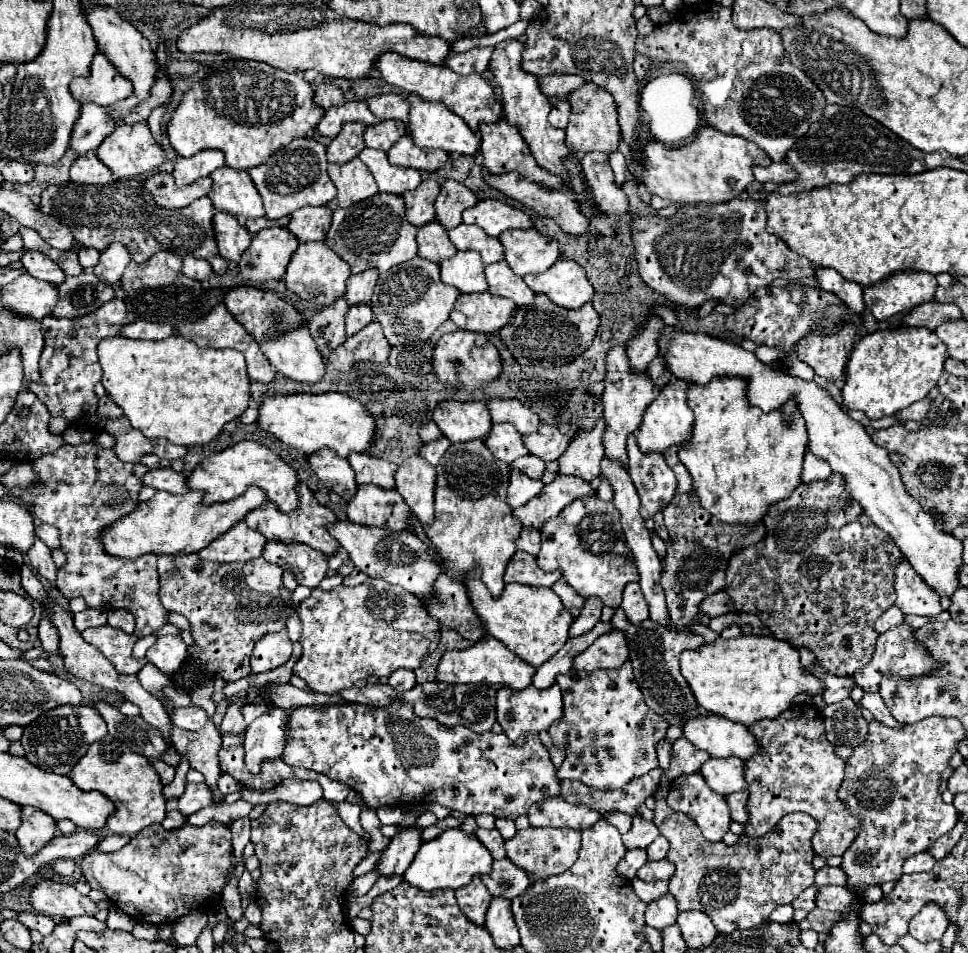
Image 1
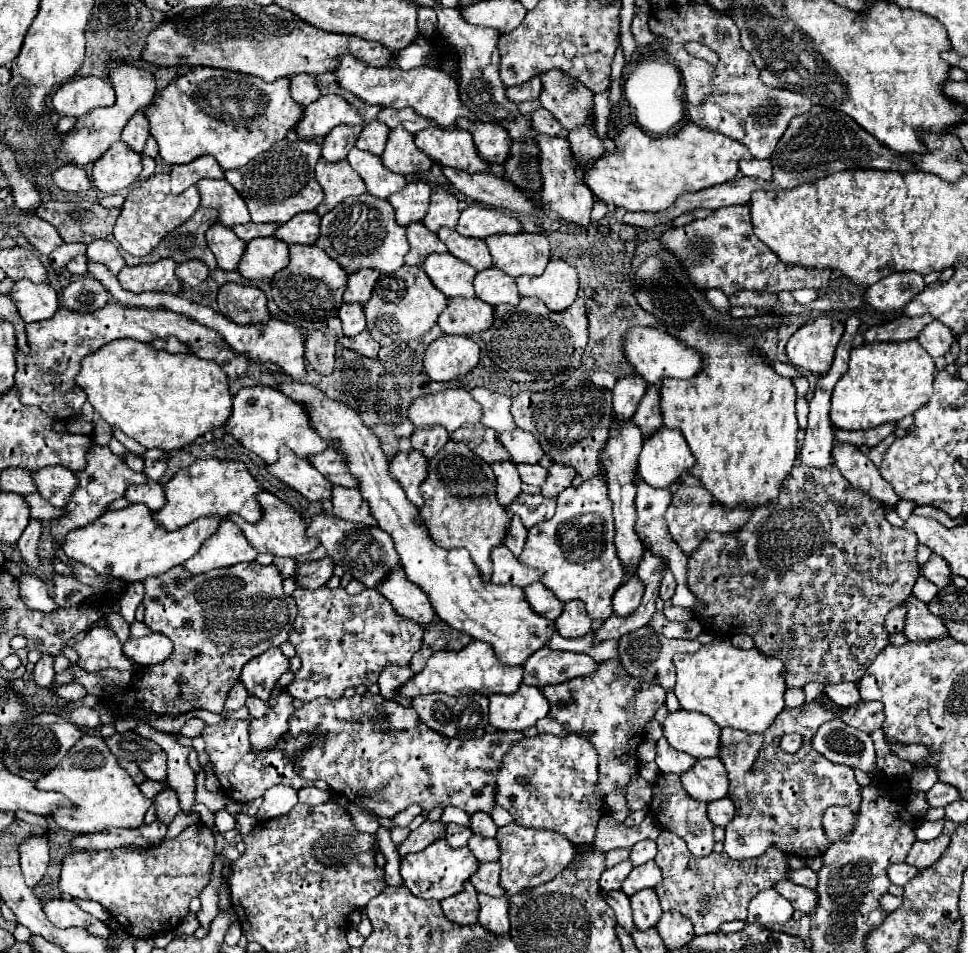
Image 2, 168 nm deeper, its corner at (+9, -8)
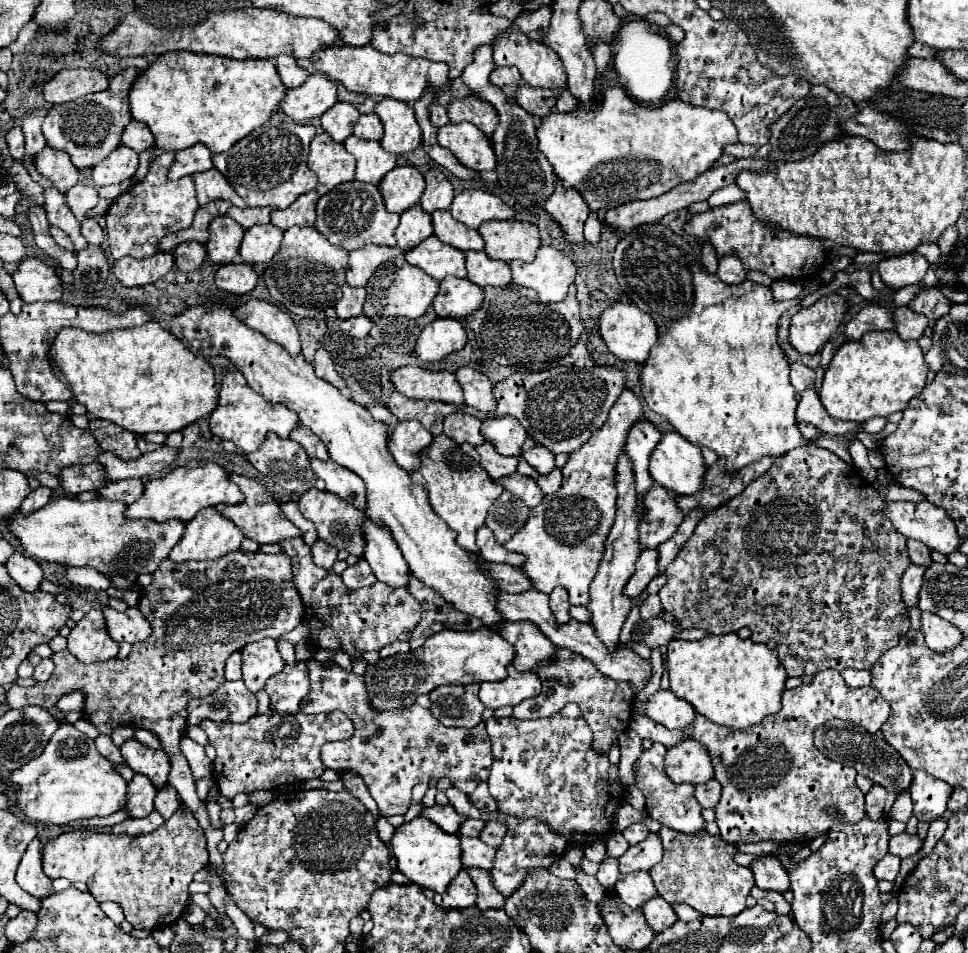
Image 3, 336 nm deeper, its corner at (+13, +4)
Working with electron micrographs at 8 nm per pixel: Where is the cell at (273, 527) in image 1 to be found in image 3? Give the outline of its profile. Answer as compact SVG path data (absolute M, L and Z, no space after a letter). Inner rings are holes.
M232 475L232 481L238 483L238 487L244 493L246 501L242 505L226 505L226 503L220 503L218 505L218 511L224 517L228 517L230 521L234 521L242 529L244 537L254 539L258 543L280 543L280 541L290 539L290 537L302 537L302 531L284 517L284 513L280 509L280 503L274 499L274 495L268 493L258 481L248 479L244 475Z

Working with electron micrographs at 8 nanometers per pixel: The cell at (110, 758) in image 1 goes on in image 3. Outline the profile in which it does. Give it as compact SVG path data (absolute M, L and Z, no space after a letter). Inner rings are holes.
M62 723L50 737L46 749L34 761L10 775L10 783L18 793L18 805L30 821L68 825L92 817L108 817L126 807L126 781L94 745L72 723Z

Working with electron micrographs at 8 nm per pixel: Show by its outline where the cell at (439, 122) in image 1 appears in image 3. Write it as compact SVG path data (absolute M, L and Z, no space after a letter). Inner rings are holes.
M448 123L438 129L438 143L450 149L456 159L474 171L490 171L496 167L496 157L490 139L470 123Z

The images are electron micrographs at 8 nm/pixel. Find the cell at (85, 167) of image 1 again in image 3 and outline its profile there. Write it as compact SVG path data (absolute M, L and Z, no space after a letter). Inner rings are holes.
M50 147L42 149L42 153L38 153L36 165L38 165L38 171L44 177L48 177L62 193L66 193L70 187L78 183L80 171L72 165L70 155L62 151L54 151Z

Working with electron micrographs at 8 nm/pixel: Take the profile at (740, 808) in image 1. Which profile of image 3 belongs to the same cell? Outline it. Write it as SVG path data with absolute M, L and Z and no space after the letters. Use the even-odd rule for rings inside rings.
M710 779L708 783L696 785L696 799L704 809L714 809L720 801L720 791L722 785L716 779Z

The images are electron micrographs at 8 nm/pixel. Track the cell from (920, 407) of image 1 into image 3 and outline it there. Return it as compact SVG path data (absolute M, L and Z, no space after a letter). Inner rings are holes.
M806 389L800 393L800 401L798 401L798 409L796 409L796 421L806 421L812 423L814 427L818 427L820 431L828 433L828 435L846 435L846 433L858 433L862 429L860 423L856 421L836 421L832 419L820 397L816 395L816 391Z

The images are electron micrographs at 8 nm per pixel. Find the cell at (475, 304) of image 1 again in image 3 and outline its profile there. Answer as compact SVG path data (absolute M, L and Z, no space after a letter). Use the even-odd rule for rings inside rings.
M448 277L440 283L440 291L432 303L438 317L468 317L484 301L484 289L468 279Z

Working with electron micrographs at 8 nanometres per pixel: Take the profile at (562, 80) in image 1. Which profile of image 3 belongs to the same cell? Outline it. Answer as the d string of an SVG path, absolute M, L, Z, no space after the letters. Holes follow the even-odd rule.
M496 67L494 73L490 75L490 81L498 87L506 87L506 85L518 85L522 81L522 75L518 73L518 69L514 67Z

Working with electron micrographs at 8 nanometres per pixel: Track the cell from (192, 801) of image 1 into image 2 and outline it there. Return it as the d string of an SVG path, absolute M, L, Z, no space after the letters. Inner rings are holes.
M164 787L160 789L160 793L152 799L154 807L156 807L156 819L162 821L162 823L170 823L174 819L174 815L180 811L178 807L178 799L176 799L176 793L170 789L170 787Z

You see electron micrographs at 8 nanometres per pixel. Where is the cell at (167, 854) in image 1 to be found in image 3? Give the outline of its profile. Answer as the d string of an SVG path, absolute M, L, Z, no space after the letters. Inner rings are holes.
M176 811L162 827L142 837L126 837L94 831L70 831L52 839L42 855L44 873L50 879L64 877L88 885L96 901L114 901L122 907L134 929L172 925L190 903L188 885L208 865L206 835L190 811Z

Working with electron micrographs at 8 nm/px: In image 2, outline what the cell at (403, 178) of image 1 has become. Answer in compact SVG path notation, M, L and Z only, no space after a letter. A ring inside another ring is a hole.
M352 149L348 153L348 163L354 167L354 171L358 171L358 175L362 177L362 181L366 183L366 189L370 195L376 195L380 199L388 199L392 193L400 191L406 185L404 175L398 173L390 173L390 169L386 169L380 161L380 157L362 151L362 149Z

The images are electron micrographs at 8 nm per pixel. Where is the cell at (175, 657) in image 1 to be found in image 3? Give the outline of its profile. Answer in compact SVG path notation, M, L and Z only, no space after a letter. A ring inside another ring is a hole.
M106 607L104 609L106 615L106 625L108 625L108 633L116 643L144 643L150 639L152 635L152 627L146 621L146 617L142 617L142 613L138 609L126 609L122 613Z

